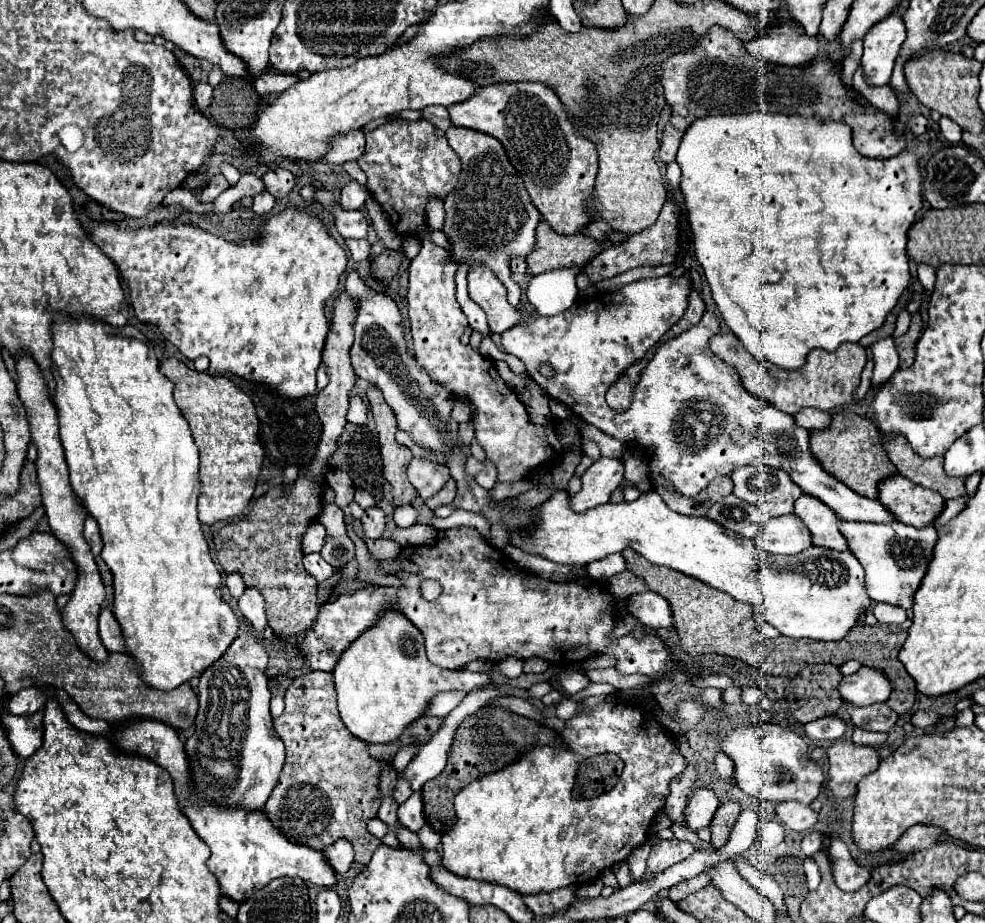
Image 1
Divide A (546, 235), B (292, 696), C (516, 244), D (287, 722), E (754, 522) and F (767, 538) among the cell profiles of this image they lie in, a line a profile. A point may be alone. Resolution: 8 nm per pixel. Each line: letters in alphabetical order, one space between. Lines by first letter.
A
B D
C
E
F

